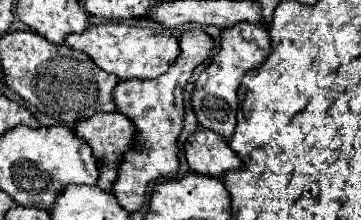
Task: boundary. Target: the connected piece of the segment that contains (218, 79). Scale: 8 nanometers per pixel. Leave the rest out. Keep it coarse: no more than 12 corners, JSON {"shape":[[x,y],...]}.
{"shape":[[263,24],[221,30],[195,82],[199,126],[229,140],[237,90],[271,54]]}

